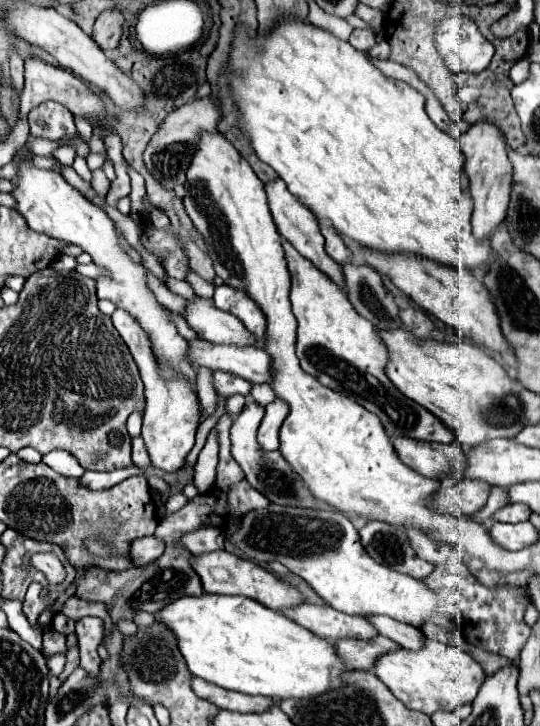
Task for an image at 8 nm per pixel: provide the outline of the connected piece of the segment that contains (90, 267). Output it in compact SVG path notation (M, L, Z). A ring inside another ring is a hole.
M93 262L85 265L78 265L76 267L76 271L81 275L86 277L98 277L100 275L109 276L110 273L106 269L100 269L100 267L96 266Z

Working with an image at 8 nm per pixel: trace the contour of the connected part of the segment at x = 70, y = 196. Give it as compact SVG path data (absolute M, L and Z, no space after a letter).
M26 147L16 151L16 157L20 157L18 175L12 179L14 189L10 191L10 195L16 201L14 211L18 211L26 219L30 229L34 229L38 233L46 233L48 237L54 237L54 239L62 239L62 241L80 245L86 253L92 255L96 265L110 269L110 273L112 273L110 279L106 279L106 277L96 279L98 299L110 299L118 307L130 311L138 319L138 323L148 331L156 357L160 361L162 377L172 377L176 373L182 373L194 381L196 371L190 367L190 363L186 363L186 339L178 335L176 327L168 319L166 309L154 299L152 291L146 287L144 269L140 265L132 263L128 259L128 255L124 255L124 251L120 249L112 219L98 205L90 203L78 189L74 189L70 183L66 183L58 171L34 167L32 153Z

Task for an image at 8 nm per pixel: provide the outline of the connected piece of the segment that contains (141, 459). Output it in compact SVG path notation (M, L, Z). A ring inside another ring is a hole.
M140 435L132 439L132 461L134 461L134 463L140 463L142 469L152 465L152 461L150 461L150 457L148 457L148 451L146 451L146 447L144 447L144 439L142 439Z

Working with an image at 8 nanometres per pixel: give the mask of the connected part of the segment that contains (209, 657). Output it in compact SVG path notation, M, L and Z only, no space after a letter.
M202 593L198 597L184 595L160 609L156 613L156 621L174 633L190 673L224 689L246 695L264 695L282 701L288 697L314 697L342 683L340 675L344 673L344 667L330 641L312 635L304 627L298 627L294 621L254 599L212 593Z

